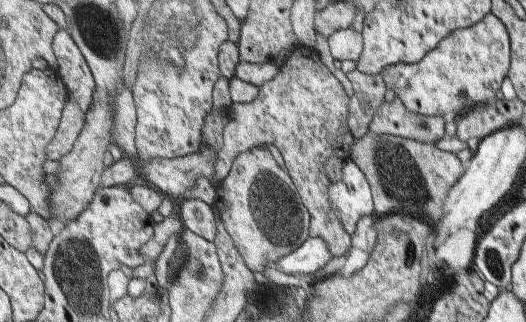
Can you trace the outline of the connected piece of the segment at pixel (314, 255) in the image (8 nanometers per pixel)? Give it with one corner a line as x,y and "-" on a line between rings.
309,237
302,241
293,252
281,256
274,264
286,274
302,272
311,276
316,270
320,270
330,260
332,254
324,240
317,237

